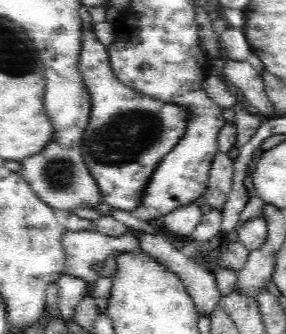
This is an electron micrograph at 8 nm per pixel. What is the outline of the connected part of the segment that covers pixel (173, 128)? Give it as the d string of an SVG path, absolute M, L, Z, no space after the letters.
M92 24L83 25L81 32L81 54L79 70L84 78L84 86L90 94L90 119L82 136L82 154L89 172L96 179L107 209L132 211L140 206L147 192L148 182L160 162L185 134L186 110L173 103L159 101L149 95L127 86L118 79L111 66L109 47L104 46L95 36Z

